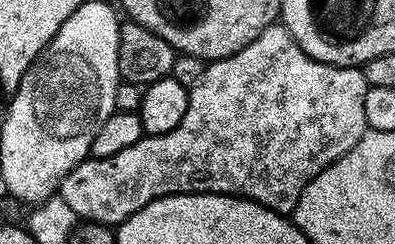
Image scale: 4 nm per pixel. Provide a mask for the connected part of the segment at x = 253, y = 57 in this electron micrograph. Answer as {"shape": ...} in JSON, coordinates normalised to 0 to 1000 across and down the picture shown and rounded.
{"shape":[[[694,98],[673,115],[646,164],[635,164],[625,197],[595,213],[595,230],[575,230],[565,246],[522,266],[514,328],[504,328],[504,344],[494,344],[494,361],[478,377],[473,463],[453,500],[453,525],[420,549],[382,549],[357,566],[342,590],[332,590],[332,607],[311,607],[311,623],[291,623],[291,639],[218,648],[180,705],[170,705],[170,721],[152,754],[149,803],[170,820],[180,869],[190,869],[197,898],[251,910],[278,934],[304,926],[309,910],[342,869],[359,861],[372,836],[390,828],[395,811],[420,811],[435,795],[577,795],[595,811],[625,811],[633,828],[651,828],[678,861],[696,865],[699,877],[739,881],[744,852],[757,836],[757,803],[767,803],[767,770],[777,770],[782,742],[808,721],[808,705],[818,705],[838,672],[848,672],[848,656],[889,623],[889,607],[909,590],[909,574],[934,529],[927,471],[927,398],[934,361],[922,283],[901,270],[841,270],[797,246],[777,230],[767,197],[757,197],[757,180],[747,180],[747,164],[722,127],[719,107]]]}

